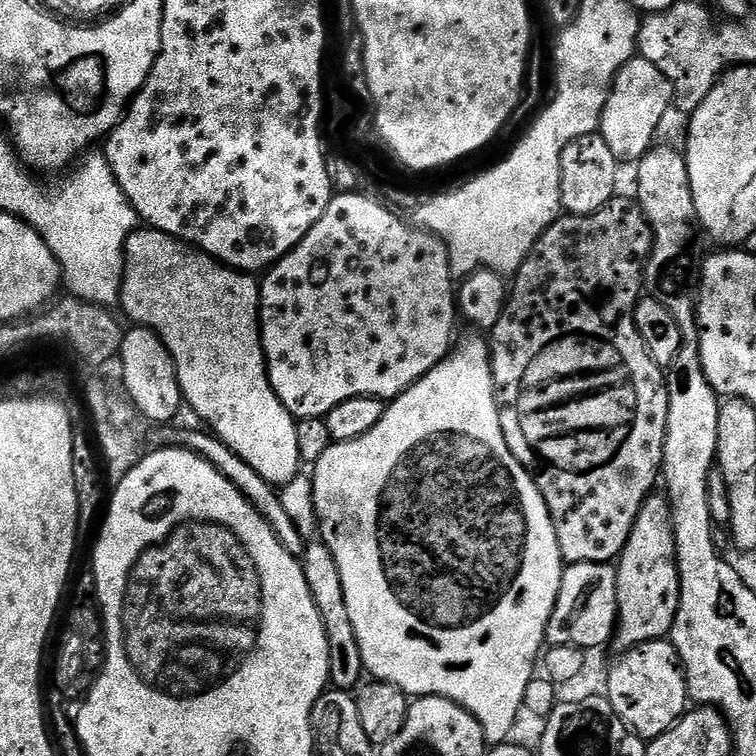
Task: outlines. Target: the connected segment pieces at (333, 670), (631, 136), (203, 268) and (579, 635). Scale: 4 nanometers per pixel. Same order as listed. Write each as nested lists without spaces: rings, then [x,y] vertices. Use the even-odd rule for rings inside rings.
[[[316,538],[305,547],[302,563],[306,582],[310,586],[310,592],[328,634],[331,683],[340,690],[355,689],[361,683],[360,676],[365,675],[364,663],[358,638],[354,634],[354,626],[350,622],[350,610],[346,610],[346,594],[342,590],[342,574],[338,574],[338,562],[334,562],[334,554],[330,546],[323,539]]]
[[[633,58],[618,70],[612,83],[612,95],[604,107],[604,117],[600,119],[599,135],[605,136],[608,145],[616,153],[632,152],[637,148],[640,154],[648,151],[656,132],[669,110],[673,109],[675,92],[673,84],[656,66],[644,63],[643,59]],[[640,92],[648,99],[648,117],[640,116]]]
[[[137,230],[133,232],[132,237],[128,239],[127,246],[124,248],[124,254],[126,263],[124,266],[124,284],[120,288],[120,304],[122,309],[124,308],[125,314],[132,319],[131,323],[133,325],[153,328],[162,338],[166,350],[170,350],[170,354],[174,358],[176,373],[178,374],[180,395],[183,403],[187,407],[189,404],[209,424],[205,425],[215,435],[219,436],[225,444],[229,444],[263,480],[268,481],[273,486],[291,484],[292,479],[297,476],[302,468],[302,461],[298,454],[297,421],[288,413],[286,406],[282,406],[278,394],[274,394],[272,383],[268,377],[268,364],[264,360],[264,346],[260,343],[261,281],[255,275],[238,272],[235,268],[229,268],[228,265],[222,264],[218,260],[213,260],[206,253],[185,244],[183,240],[178,240],[175,236],[167,236],[166,233],[155,230]]]
[[[611,563],[569,564],[564,569],[558,602],[548,623],[546,640],[549,645],[578,646],[582,649],[607,645],[615,637],[617,619],[615,567]]]

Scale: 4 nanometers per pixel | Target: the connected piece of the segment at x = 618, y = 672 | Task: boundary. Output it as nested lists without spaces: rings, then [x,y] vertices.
[[[671,639],[651,640],[619,653],[609,670],[610,706],[644,741],[666,734],[684,715],[690,704],[688,675]]]

